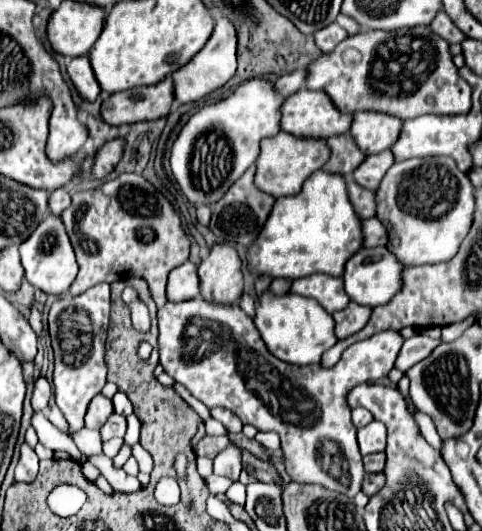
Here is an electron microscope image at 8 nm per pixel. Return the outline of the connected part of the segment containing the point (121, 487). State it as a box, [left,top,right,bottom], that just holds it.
[90,455,142,493]

